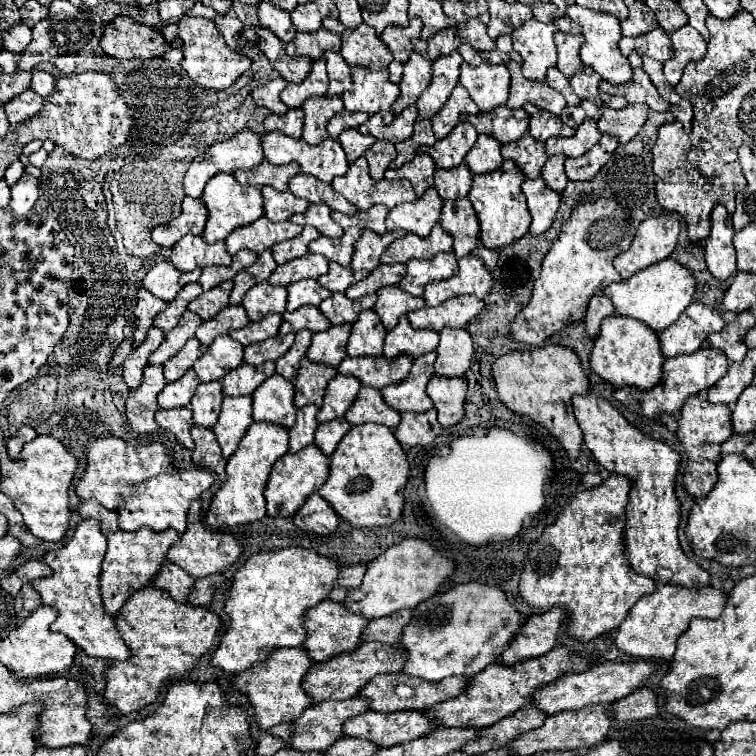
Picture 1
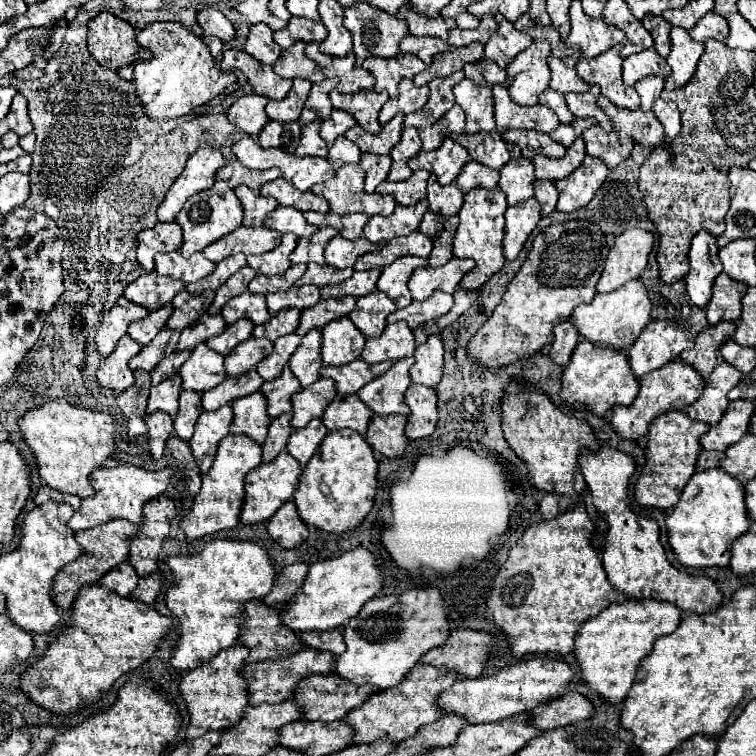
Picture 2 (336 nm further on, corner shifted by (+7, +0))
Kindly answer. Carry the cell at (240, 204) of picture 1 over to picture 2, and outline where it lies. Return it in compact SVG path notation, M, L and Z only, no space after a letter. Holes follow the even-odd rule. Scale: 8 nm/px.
M215 181L215 185L207 191L201 191L197 195L193 195L183 209L177 213L175 221L181 225L183 229L183 247L181 247L181 255L189 257L197 251L203 251L209 243L225 237L227 233L235 231L241 221L243 221L243 205L237 199L235 191L225 183L225 181Z

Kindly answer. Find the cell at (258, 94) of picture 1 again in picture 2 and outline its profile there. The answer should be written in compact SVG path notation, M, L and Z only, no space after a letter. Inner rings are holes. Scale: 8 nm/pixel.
M249 93L241 95L229 109L229 121L233 121L239 129L243 129L249 135L259 135L259 131L269 121L265 113L265 105L269 99L265 95Z

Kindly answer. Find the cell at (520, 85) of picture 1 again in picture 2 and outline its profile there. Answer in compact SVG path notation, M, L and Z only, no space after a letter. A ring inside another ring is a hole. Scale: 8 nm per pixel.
M493 85L495 99L495 123L497 129L535 129L541 133L551 133L559 119L553 115L553 109L537 103L531 107L517 105L505 85Z

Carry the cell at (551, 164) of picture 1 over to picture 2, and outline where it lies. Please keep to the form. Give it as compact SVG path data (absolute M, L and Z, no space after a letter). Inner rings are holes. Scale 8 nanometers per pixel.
M537 179L535 181L535 199L541 203L543 215L549 215L555 209L557 197L559 197L559 193L557 193L553 181L549 181L549 179Z

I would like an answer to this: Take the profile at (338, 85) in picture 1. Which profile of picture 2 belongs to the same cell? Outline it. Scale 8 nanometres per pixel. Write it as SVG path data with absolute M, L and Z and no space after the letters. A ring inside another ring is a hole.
M323 79L321 83L313 83L303 113L299 117L301 125L307 125L311 121L323 121L331 115L333 107L329 101L329 91L333 91L335 87L337 87L337 79Z

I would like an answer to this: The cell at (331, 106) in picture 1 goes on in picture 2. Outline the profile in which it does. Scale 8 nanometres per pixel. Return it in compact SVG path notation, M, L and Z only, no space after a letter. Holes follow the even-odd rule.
M313 121L313 123L309 123L309 125L303 127L303 131L301 131L301 143L299 143L297 151L295 151L299 157L307 157L307 155L327 157L329 147L321 139L321 135L319 135L319 125L321 125L319 121Z

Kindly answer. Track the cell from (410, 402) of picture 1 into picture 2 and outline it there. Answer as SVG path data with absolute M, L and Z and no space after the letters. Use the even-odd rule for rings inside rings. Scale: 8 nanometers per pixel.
M413 357L395 361L395 365L387 373L361 387L357 395L377 415L391 415L391 413L409 415L409 407L405 403L405 391L411 385L409 369L413 363L415 363Z

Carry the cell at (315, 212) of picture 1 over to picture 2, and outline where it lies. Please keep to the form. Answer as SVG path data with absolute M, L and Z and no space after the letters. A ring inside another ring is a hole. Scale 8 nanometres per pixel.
M277 207L267 215L265 227L275 229L279 233L295 233L297 237L311 237L319 229L305 221L305 215L295 207Z

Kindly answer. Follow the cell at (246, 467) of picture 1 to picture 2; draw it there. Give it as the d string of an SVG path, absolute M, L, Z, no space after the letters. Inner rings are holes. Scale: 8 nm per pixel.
M227 435L217 449L215 463L209 469L209 473L203 475L203 487L195 497L193 509L189 515L181 521L181 529L187 535L187 539L197 539L203 535L217 533L221 529L231 529L239 525L239 515L245 499L245 475L261 465L261 445L245 435Z

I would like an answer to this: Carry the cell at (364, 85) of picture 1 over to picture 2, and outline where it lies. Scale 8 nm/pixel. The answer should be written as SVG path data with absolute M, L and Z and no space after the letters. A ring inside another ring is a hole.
M337 89L331 91L331 103L335 109L343 109L347 113L351 113L357 123L361 127L365 127L365 131L377 135L381 125L377 121L377 113L383 107L383 103L389 99L389 95L377 93L377 91L359 91L359 93L339 93Z

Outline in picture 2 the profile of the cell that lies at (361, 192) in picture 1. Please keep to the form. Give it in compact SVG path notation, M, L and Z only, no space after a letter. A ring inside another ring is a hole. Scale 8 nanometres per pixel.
M345 165L335 171L333 179L313 185L311 191L319 197L325 197L333 213L367 213L389 217L397 205L393 195L363 191L363 179L365 173L359 165Z

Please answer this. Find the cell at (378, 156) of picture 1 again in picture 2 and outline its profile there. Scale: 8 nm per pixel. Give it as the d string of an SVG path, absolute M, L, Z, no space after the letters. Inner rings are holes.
M361 153L359 165L365 171L365 191L373 193L375 187L387 179L387 173L391 169L391 157L375 155L375 153Z

